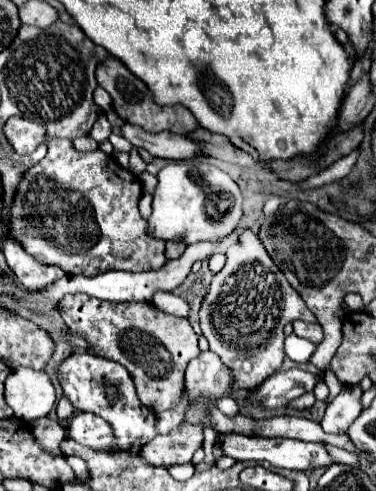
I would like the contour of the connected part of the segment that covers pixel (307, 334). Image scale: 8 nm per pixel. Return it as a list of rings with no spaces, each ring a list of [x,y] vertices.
[[[294,321],[292,325],[294,325],[294,333],[296,333],[298,337],[304,337],[304,339],[312,341],[314,345],[318,345],[318,343],[322,341],[322,337],[324,337],[324,331],[322,331],[322,327],[320,327],[318,323],[306,323],[306,321]]]

